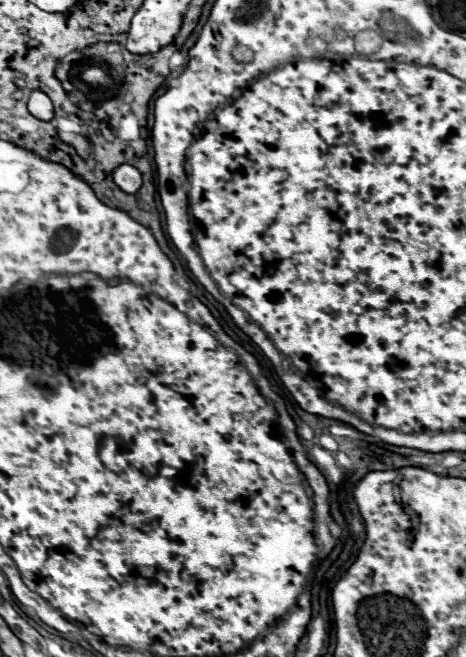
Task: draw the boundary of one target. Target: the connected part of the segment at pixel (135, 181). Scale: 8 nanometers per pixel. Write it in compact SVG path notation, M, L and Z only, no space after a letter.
M123 164L119 166L115 172L113 172L113 180L115 184L127 192L127 194L135 194L139 188L141 188L141 174L139 170L135 170L133 166L129 164Z

